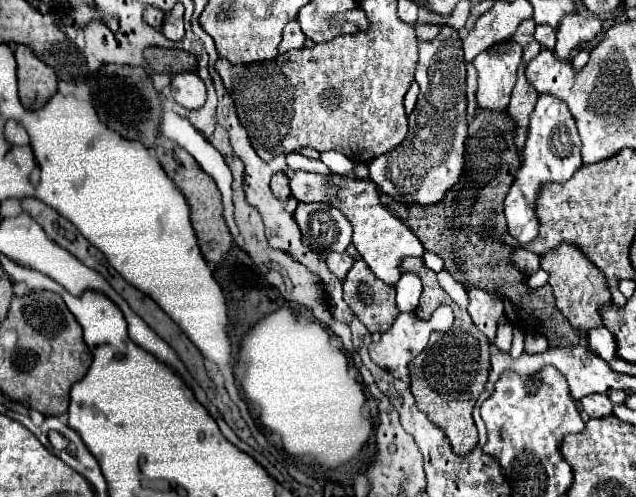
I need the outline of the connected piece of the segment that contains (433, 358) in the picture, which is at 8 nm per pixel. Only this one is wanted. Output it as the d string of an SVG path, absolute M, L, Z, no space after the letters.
M421 269L421 283L423 293L417 305L417 317L431 319L433 311L441 305L449 305L455 311L455 323L449 331L433 331L431 339L421 351L413 363L411 369L411 381L413 381L413 397L421 411L429 415L429 419L445 431L445 435L451 439L451 447L457 455L467 455L477 445L477 429L473 423L473 407L477 397L481 395L487 373L489 373L489 339L479 331L479 327L471 321L469 313L461 309L437 283L437 273L429 269Z

